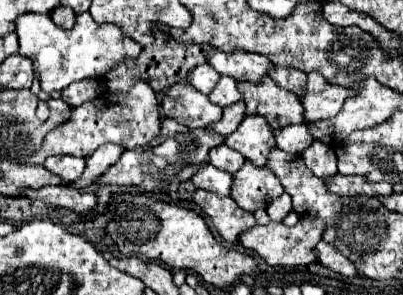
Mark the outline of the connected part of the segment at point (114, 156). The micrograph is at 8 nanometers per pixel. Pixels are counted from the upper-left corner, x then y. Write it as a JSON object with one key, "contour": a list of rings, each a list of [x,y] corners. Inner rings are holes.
{"contour":[[[103,144],[101,148],[97,148],[93,152],[93,156],[87,156],[87,166],[85,166],[85,172],[81,174],[81,178],[73,184],[65,184],[65,186],[71,186],[75,190],[83,190],[83,188],[89,188],[103,172],[107,172],[123,154],[125,148],[117,146],[117,144]]]}

